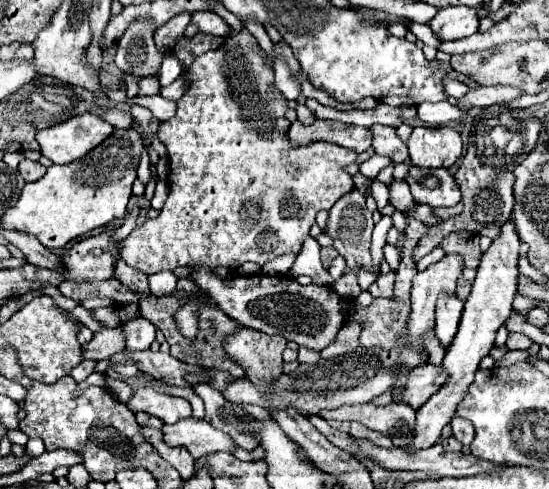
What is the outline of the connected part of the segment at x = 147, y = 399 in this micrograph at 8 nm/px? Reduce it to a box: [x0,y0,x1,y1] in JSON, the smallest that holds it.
[128,388,192,424]

